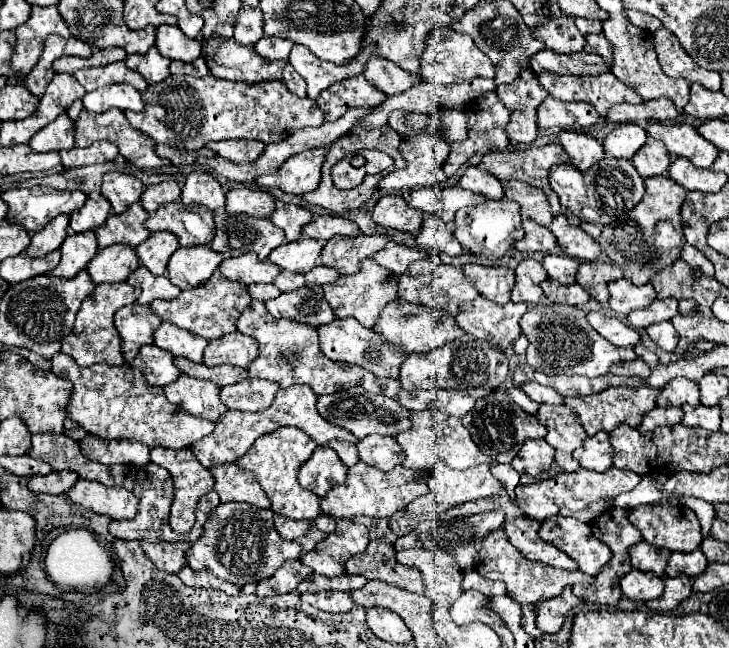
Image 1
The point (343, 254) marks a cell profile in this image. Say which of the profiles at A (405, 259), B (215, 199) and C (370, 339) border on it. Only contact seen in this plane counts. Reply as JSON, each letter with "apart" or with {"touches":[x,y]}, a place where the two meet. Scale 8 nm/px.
{"A":{"touches":[380,249]},"B":"apart","C":"apart"}

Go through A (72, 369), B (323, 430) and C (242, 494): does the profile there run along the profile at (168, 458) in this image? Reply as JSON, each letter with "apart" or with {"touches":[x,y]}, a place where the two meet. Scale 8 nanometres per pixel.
{"A":{"touches":[169,448]},"B":{"touches":[197,460]},"C":{"touches":[213,478]}}

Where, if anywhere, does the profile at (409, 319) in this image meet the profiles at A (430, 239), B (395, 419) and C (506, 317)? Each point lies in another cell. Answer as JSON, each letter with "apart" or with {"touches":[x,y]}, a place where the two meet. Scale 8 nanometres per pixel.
{"A":"apart","B":"apart","C":{"touches":[458,325]}}

